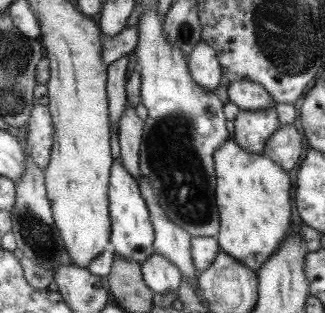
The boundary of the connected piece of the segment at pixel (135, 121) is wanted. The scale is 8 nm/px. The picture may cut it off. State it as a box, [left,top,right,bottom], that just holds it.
[118,102,144,183]

